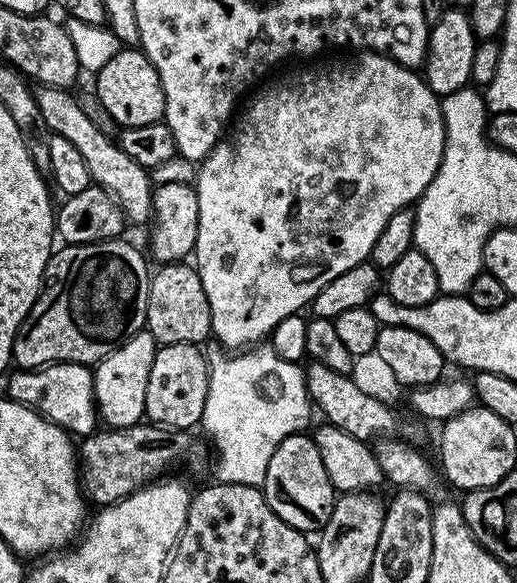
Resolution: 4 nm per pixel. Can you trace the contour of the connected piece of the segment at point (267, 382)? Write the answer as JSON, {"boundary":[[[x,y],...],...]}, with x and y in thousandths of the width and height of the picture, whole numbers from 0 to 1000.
{"boundary":[[[497,588],[478,602],[449,604],[431,595],[416,597],[410,600],[404,597],[398,605],[402,616],[402,669],[398,671],[398,698],[395,700],[395,720],[391,724],[391,736],[402,741],[404,751],[400,750],[400,755],[414,772],[416,823],[437,832],[495,832],[497,828],[509,828],[515,822],[515,801],[522,801],[522,786],[528,784],[530,774],[538,774],[545,753],[553,753],[565,743],[588,743],[594,738],[596,720],[602,719],[603,708],[607,715],[607,696],[598,683],[592,650],[588,648],[590,635],[574,621],[538,612],[532,602],[526,600],[524,590],[518,588]]]}

